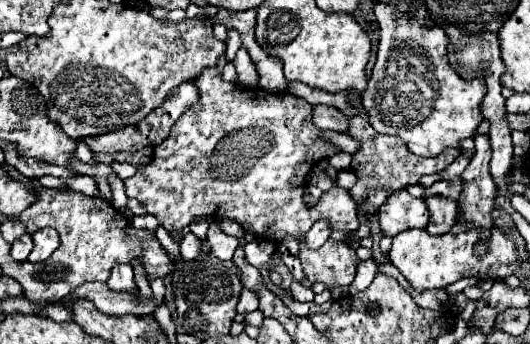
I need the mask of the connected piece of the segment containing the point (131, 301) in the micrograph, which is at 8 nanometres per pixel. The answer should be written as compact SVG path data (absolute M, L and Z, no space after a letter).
M83 283L75 291L71 291L69 297L61 301L61 305L71 307L73 297L87 297L105 315L141 317L141 315L151 315L159 307L159 301L153 295L149 299L145 299L145 297L141 297L139 291L135 295L129 291L113 291L107 283Z

